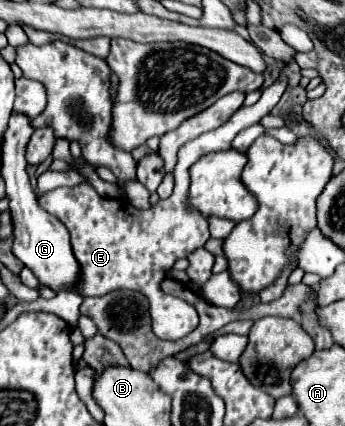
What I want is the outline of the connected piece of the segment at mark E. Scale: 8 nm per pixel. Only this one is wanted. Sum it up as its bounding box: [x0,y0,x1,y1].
[38,74,288,340]

